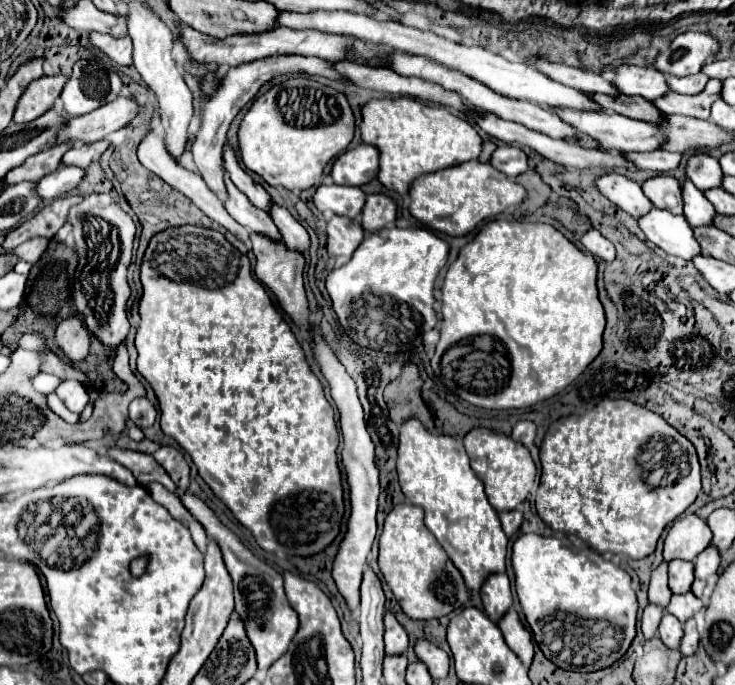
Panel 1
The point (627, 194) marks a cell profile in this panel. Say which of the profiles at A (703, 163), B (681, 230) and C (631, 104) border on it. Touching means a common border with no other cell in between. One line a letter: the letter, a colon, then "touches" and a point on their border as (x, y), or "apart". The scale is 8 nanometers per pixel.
A: apart
B: touches (645, 212)
C: apart

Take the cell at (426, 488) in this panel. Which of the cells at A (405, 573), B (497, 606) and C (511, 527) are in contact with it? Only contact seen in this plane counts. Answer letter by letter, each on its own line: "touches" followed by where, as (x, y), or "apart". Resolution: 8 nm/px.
A: touches (440, 544)
B: touches (487, 576)
C: touches (501, 525)

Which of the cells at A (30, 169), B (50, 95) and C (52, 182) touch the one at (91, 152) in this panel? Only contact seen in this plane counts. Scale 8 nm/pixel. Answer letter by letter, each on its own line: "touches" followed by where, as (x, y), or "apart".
A: touches (65, 152)
B: apart
C: touches (75, 165)

